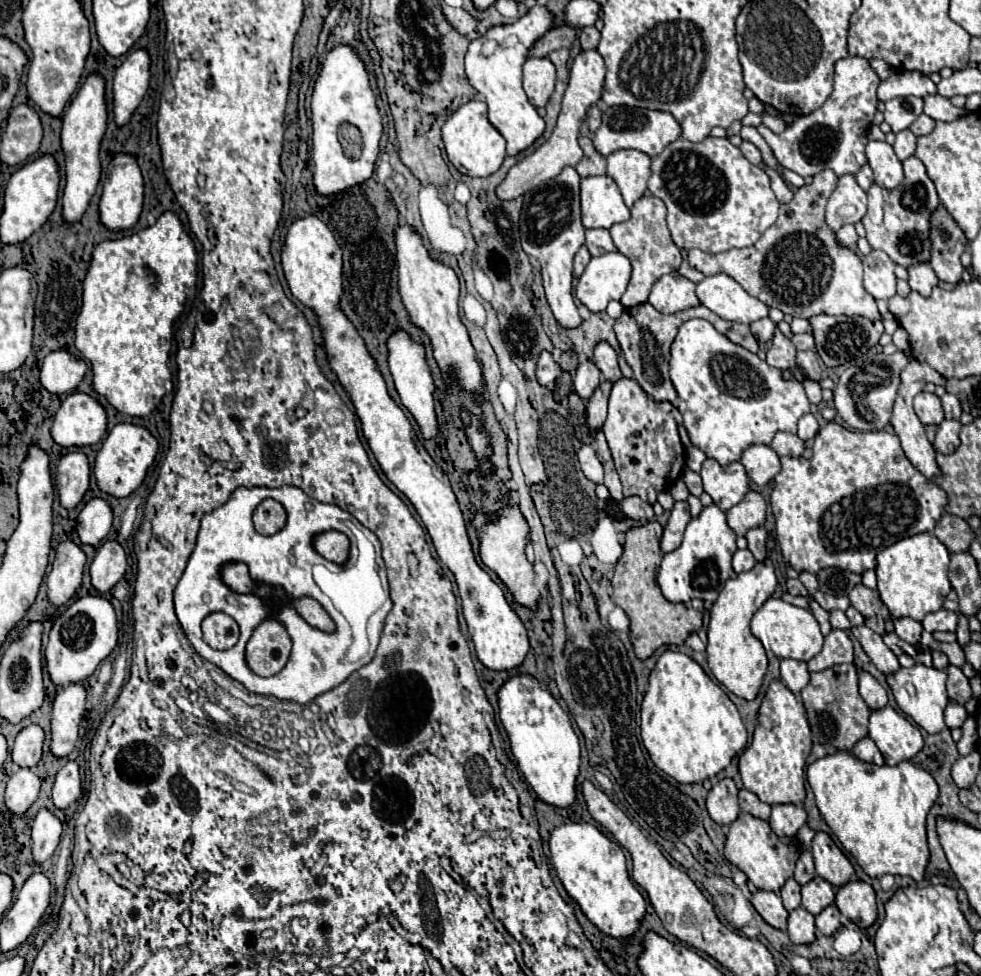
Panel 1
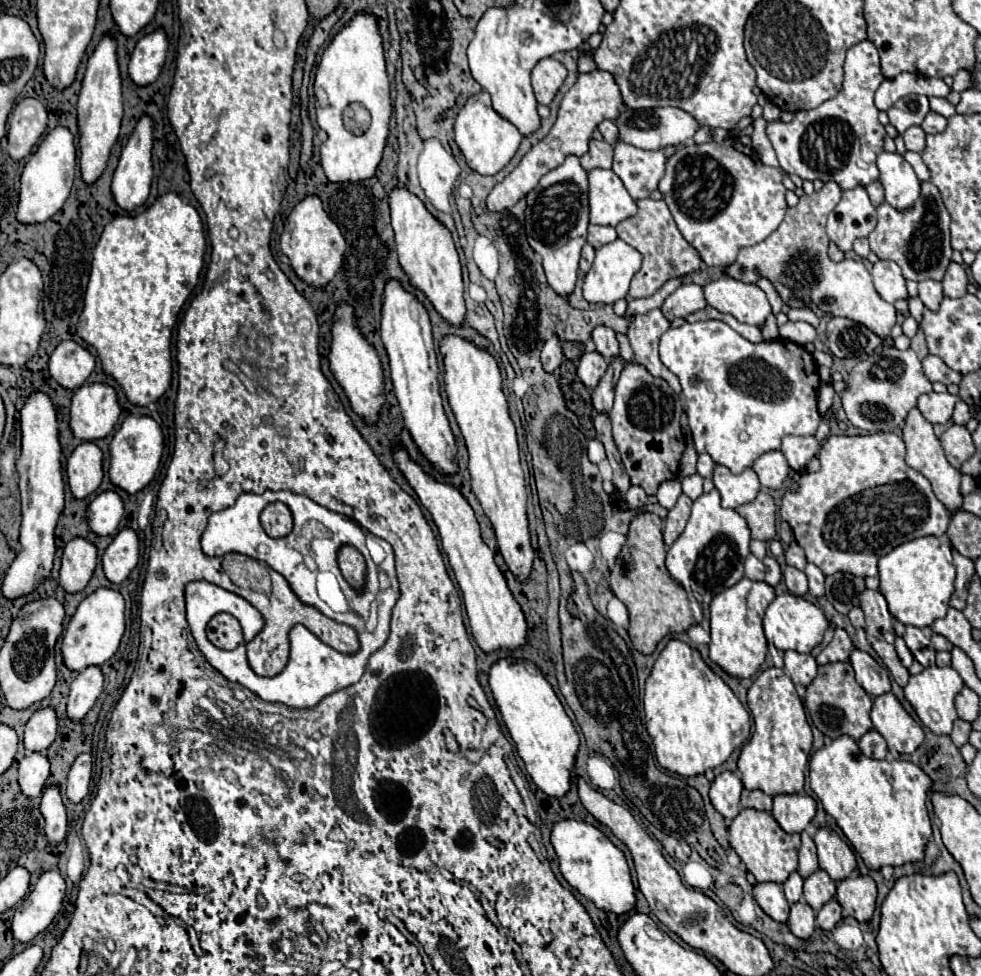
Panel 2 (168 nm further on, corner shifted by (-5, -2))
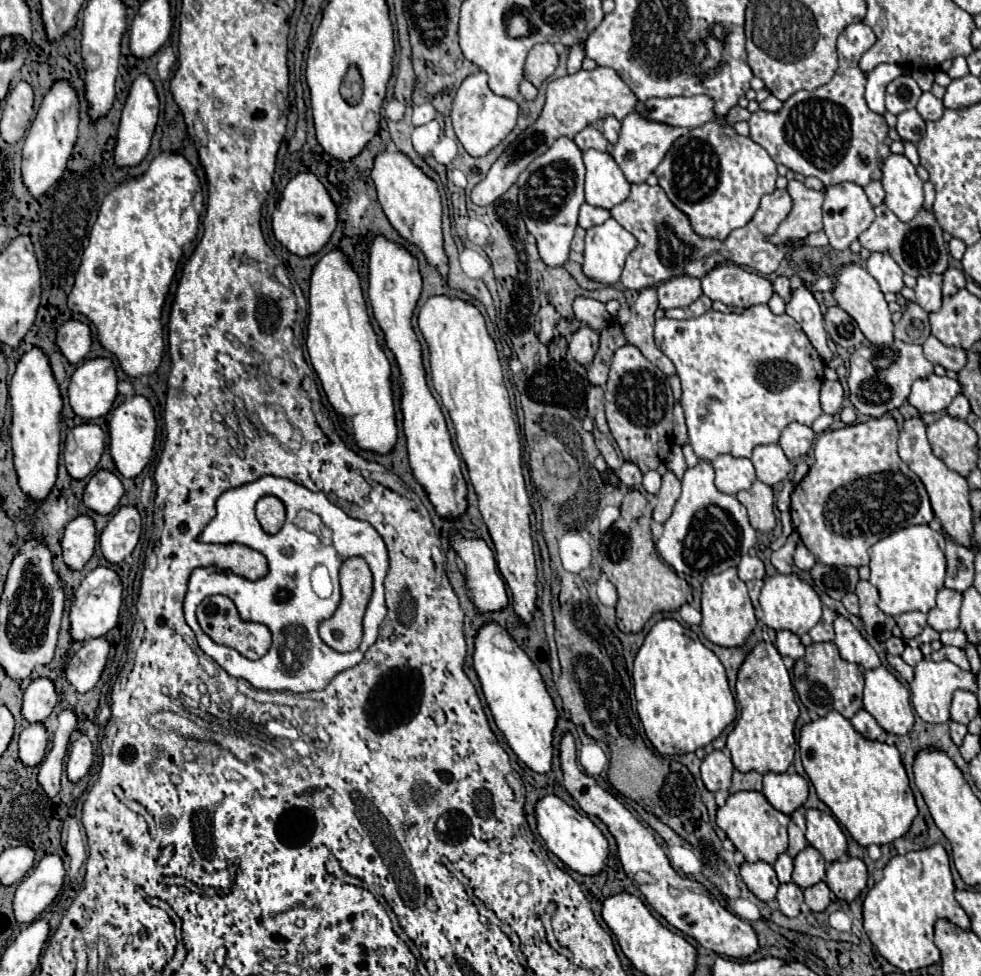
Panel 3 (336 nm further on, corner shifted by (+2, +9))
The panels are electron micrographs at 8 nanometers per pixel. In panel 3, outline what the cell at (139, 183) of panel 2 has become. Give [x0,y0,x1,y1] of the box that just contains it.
[114,75,158,167]

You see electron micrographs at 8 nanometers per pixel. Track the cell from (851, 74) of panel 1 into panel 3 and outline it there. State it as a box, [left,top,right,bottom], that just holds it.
[750,23,890,187]

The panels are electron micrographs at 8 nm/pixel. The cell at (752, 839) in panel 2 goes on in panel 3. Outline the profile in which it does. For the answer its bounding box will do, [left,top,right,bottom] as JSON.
[716,793,790,865]

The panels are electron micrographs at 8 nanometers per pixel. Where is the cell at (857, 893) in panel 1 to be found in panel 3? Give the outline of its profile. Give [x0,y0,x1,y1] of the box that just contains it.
[824,857,868,901]

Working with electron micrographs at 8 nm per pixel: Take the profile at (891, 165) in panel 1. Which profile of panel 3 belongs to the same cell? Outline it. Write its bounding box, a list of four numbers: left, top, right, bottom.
[882,153,924,221]

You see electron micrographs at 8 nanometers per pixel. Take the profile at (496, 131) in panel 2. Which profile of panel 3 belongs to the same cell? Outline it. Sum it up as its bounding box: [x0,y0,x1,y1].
[452,71,518,157]

